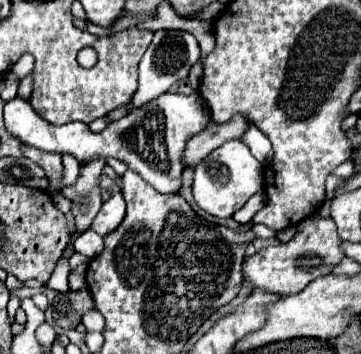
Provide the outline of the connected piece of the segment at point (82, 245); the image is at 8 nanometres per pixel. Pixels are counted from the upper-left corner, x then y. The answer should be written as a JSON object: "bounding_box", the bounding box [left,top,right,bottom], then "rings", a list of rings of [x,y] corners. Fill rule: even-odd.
{"bounding_box":[73,229,103,259],"rings":[[[87,229],[85,233],[81,233],[81,235],[73,241],[73,247],[75,247],[77,253],[93,259],[93,257],[97,257],[97,255],[103,251],[103,237],[97,235],[95,231]]]}

